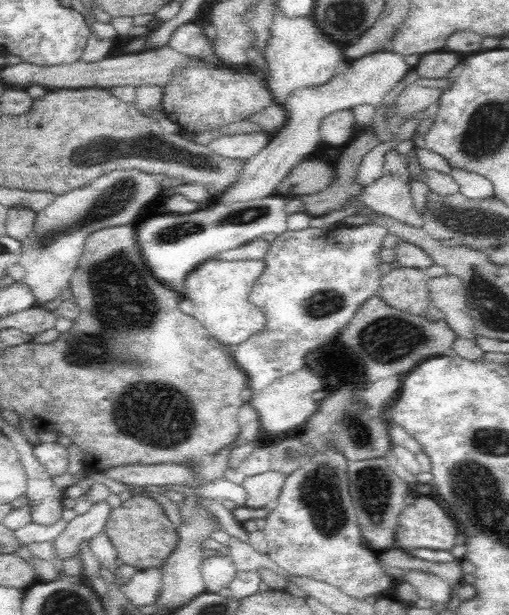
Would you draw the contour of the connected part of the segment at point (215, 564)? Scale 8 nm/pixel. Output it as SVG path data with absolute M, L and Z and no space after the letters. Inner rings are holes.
M215 555L203 559L200 572L205 584L205 591L223 593L238 571L235 569L230 556Z

